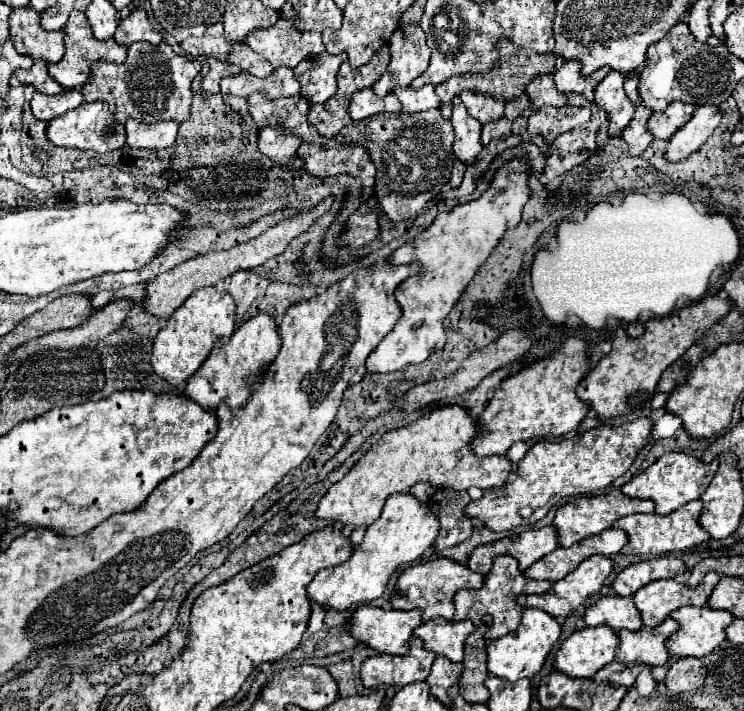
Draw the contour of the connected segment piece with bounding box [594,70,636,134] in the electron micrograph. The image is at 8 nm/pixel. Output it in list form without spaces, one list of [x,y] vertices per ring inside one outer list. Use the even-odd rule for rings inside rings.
[[[610,70],[610,74],[596,86],[596,92],[594,92],[596,94],[594,102],[608,112],[610,134],[620,134],[636,110],[636,106],[630,102],[630,98],[622,88],[624,78],[626,74]]]

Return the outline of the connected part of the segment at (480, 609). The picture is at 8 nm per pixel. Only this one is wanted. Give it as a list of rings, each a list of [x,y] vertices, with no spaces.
[[[496,556],[492,570],[486,574],[484,578],[484,586],[480,590],[458,590],[456,592],[456,614],[454,620],[472,620],[474,624],[482,624],[484,616],[492,618],[492,624],[488,626],[488,630],[484,632],[484,638],[494,640],[494,638],[502,638],[510,632],[514,632],[520,624],[520,616],[522,616],[522,608],[516,604],[516,596],[522,594],[524,584],[526,582],[536,582],[536,594],[544,594],[552,584],[546,580],[528,580],[520,570],[518,564],[512,556]]]

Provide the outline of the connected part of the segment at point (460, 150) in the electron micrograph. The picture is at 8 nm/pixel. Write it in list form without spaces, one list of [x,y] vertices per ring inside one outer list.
[[[454,96],[452,104],[454,104],[454,112],[450,120],[456,132],[454,156],[466,164],[472,164],[476,162],[476,156],[482,152],[482,142],[480,142],[482,124],[466,112],[460,96]]]

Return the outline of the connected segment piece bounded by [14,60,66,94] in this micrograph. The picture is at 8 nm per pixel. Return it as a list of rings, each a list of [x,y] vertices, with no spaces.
[[[36,60],[28,70],[18,68],[18,72],[14,72],[14,76],[22,84],[32,84],[42,94],[62,94],[62,92],[66,92],[66,88],[62,88],[54,78],[50,78],[44,60]]]

